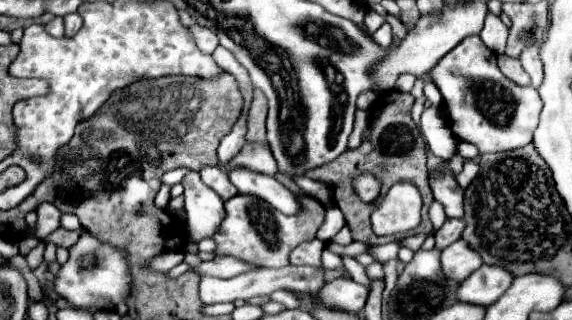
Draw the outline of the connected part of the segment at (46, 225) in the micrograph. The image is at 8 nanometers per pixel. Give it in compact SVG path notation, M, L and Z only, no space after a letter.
M40 204L36 212L38 212L38 222L36 222L34 236L40 238L40 240L44 240L44 236L48 236L56 228L60 228L60 216L62 216L62 212L56 206L52 206L52 204Z

